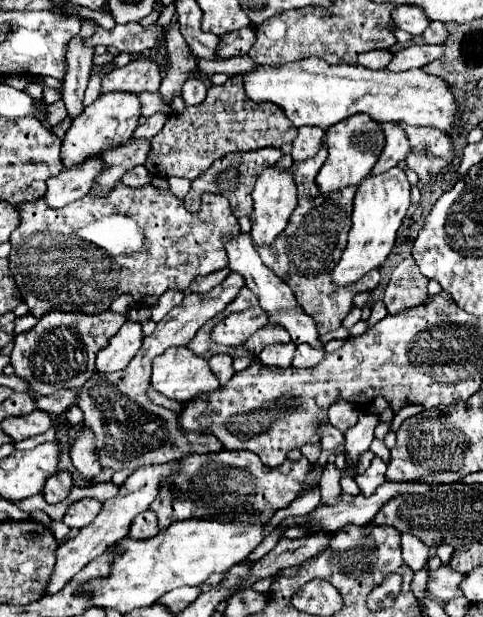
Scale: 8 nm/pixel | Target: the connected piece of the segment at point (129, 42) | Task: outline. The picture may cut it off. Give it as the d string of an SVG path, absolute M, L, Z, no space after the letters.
M95 23L95 33L91 37L85 37L85 45L89 47L117 47L121 53L139 55L147 49L157 47L157 43L163 39L163 29L155 23L149 27L143 27L141 23L125 23L115 25L111 31L103 29L99 23Z

